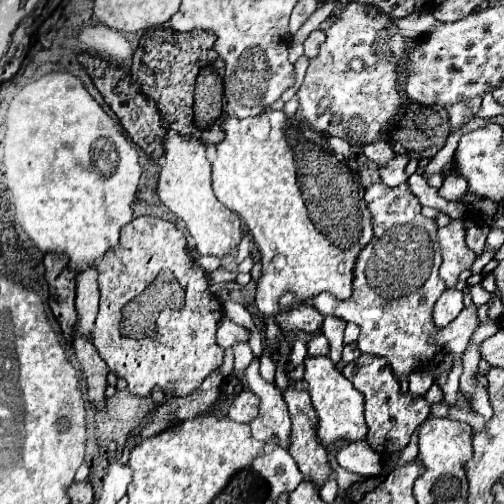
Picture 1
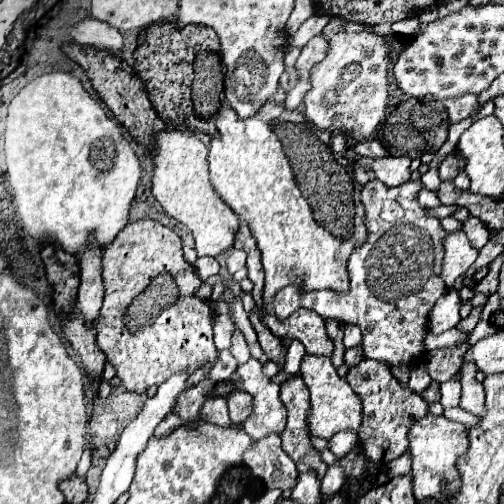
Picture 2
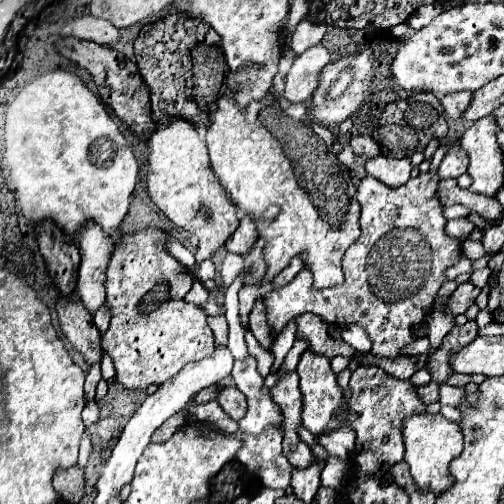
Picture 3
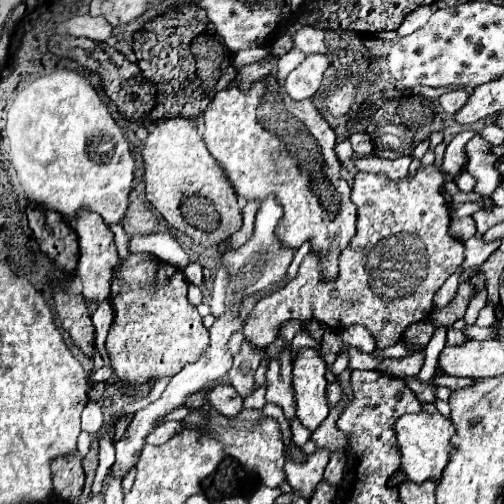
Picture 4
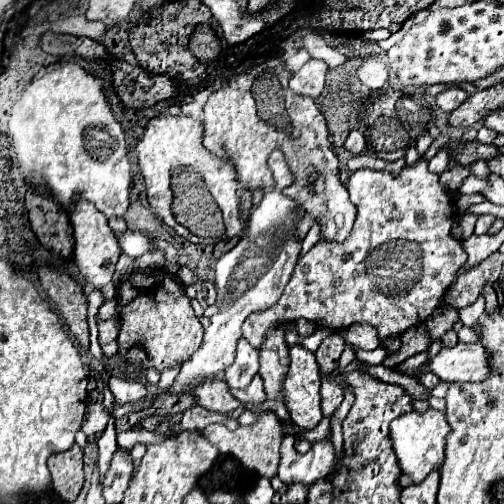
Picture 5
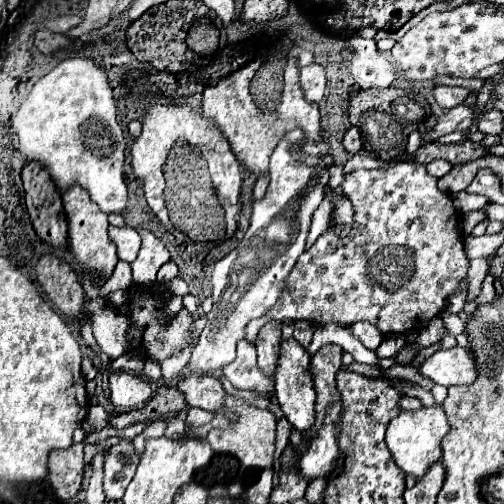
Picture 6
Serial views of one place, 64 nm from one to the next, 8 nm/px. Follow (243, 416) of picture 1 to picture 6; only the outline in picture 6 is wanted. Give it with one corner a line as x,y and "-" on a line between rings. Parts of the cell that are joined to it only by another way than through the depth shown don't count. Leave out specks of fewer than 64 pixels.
198,372
184,374
178,380
176,390
182,392
186,404
192,408
202,408
208,412
216,412
222,408
224,388
214,376
198,376

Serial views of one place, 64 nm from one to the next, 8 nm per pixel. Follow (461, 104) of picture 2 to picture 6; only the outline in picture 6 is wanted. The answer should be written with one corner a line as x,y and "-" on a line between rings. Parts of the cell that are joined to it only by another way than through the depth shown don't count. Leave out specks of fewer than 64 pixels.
434,86
434,98
436,102
444,108
444,110
450,110
458,104
462,104
468,96
470,96
470,90
466,88
460,88
460,86

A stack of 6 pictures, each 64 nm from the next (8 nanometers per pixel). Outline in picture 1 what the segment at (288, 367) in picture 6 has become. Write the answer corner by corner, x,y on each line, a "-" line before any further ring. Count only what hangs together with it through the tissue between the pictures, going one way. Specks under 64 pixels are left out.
306,356
304,358
304,380
308,384
308,392
312,396
312,406
318,416
316,434
324,444
334,444
344,438
348,442
364,440
364,432
368,426
364,422
364,400
360,392
344,378
342,372
336,370
328,356

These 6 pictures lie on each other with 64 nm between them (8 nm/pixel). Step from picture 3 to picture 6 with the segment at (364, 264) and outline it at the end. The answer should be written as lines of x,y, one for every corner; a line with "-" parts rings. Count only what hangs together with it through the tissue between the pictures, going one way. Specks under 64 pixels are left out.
398,162
390,168
354,170
344,176
342,192
354,206
354,224
350,232
346,236
338,236
332,228
328,228
318,236
314,246
298,258
298,264
288,274
278,302
264,316
248,324
246,340
254,342
258,328
262,328
268,320
282,322
284,318
306,320
312,324
336,322
342,326
366,320
382,334
404,334
414,328
418,320
430,320
440,314
446,300
466,278
470,262
464,254
464,240
458,228
460,214
454,208
452,198
438,190
436,178
426,172
424,164

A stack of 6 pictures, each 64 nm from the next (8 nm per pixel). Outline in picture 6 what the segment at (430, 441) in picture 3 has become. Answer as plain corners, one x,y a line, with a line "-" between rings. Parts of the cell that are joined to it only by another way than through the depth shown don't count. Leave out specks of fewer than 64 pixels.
426,406
414,412
400,412
386,428
386,444
392,452
394,462
400,470
406,474
412,474
416,478
424,476
424,472
430,468
430,464
438,462
442,458
442,438
446,436
450,424
446,420
446,414
440,406

